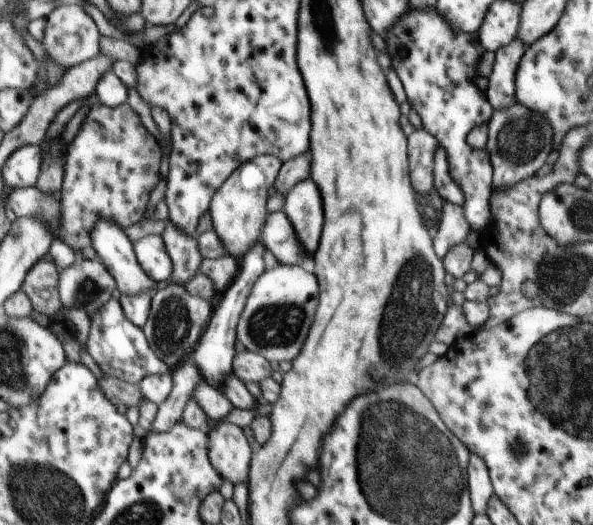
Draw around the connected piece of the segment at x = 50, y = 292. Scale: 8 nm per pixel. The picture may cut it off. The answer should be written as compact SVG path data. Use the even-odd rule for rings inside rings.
M41 259L26 273L21 290L29 297L35 314L47 319L62 313L62 303L58 293L58 268L53 261Z

